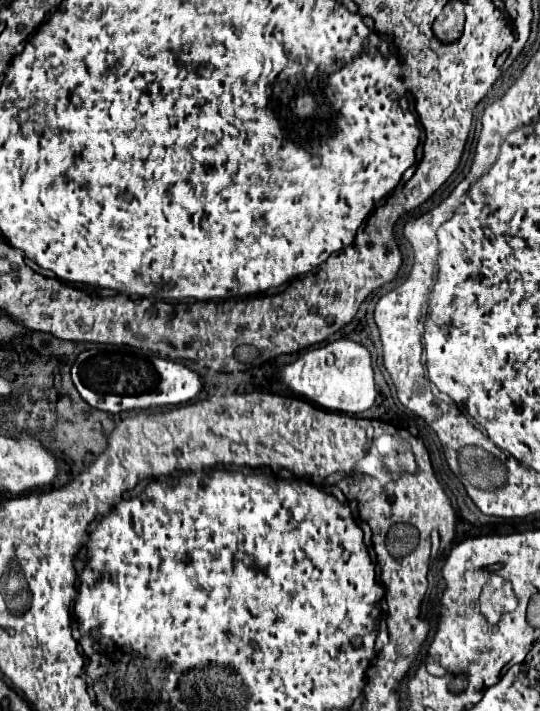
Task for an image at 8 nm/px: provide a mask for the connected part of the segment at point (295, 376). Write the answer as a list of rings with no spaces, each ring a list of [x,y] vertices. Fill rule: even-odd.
[[[337,339],[327,343],[325,347],[317,347],[299,355],[297,361],[285,365],[279,371],[279,379],[309,401],[329,411],[341,411],[351,415],[367,411],[375,403],[377,395],[371,353],[367,347],[351,339]]]

